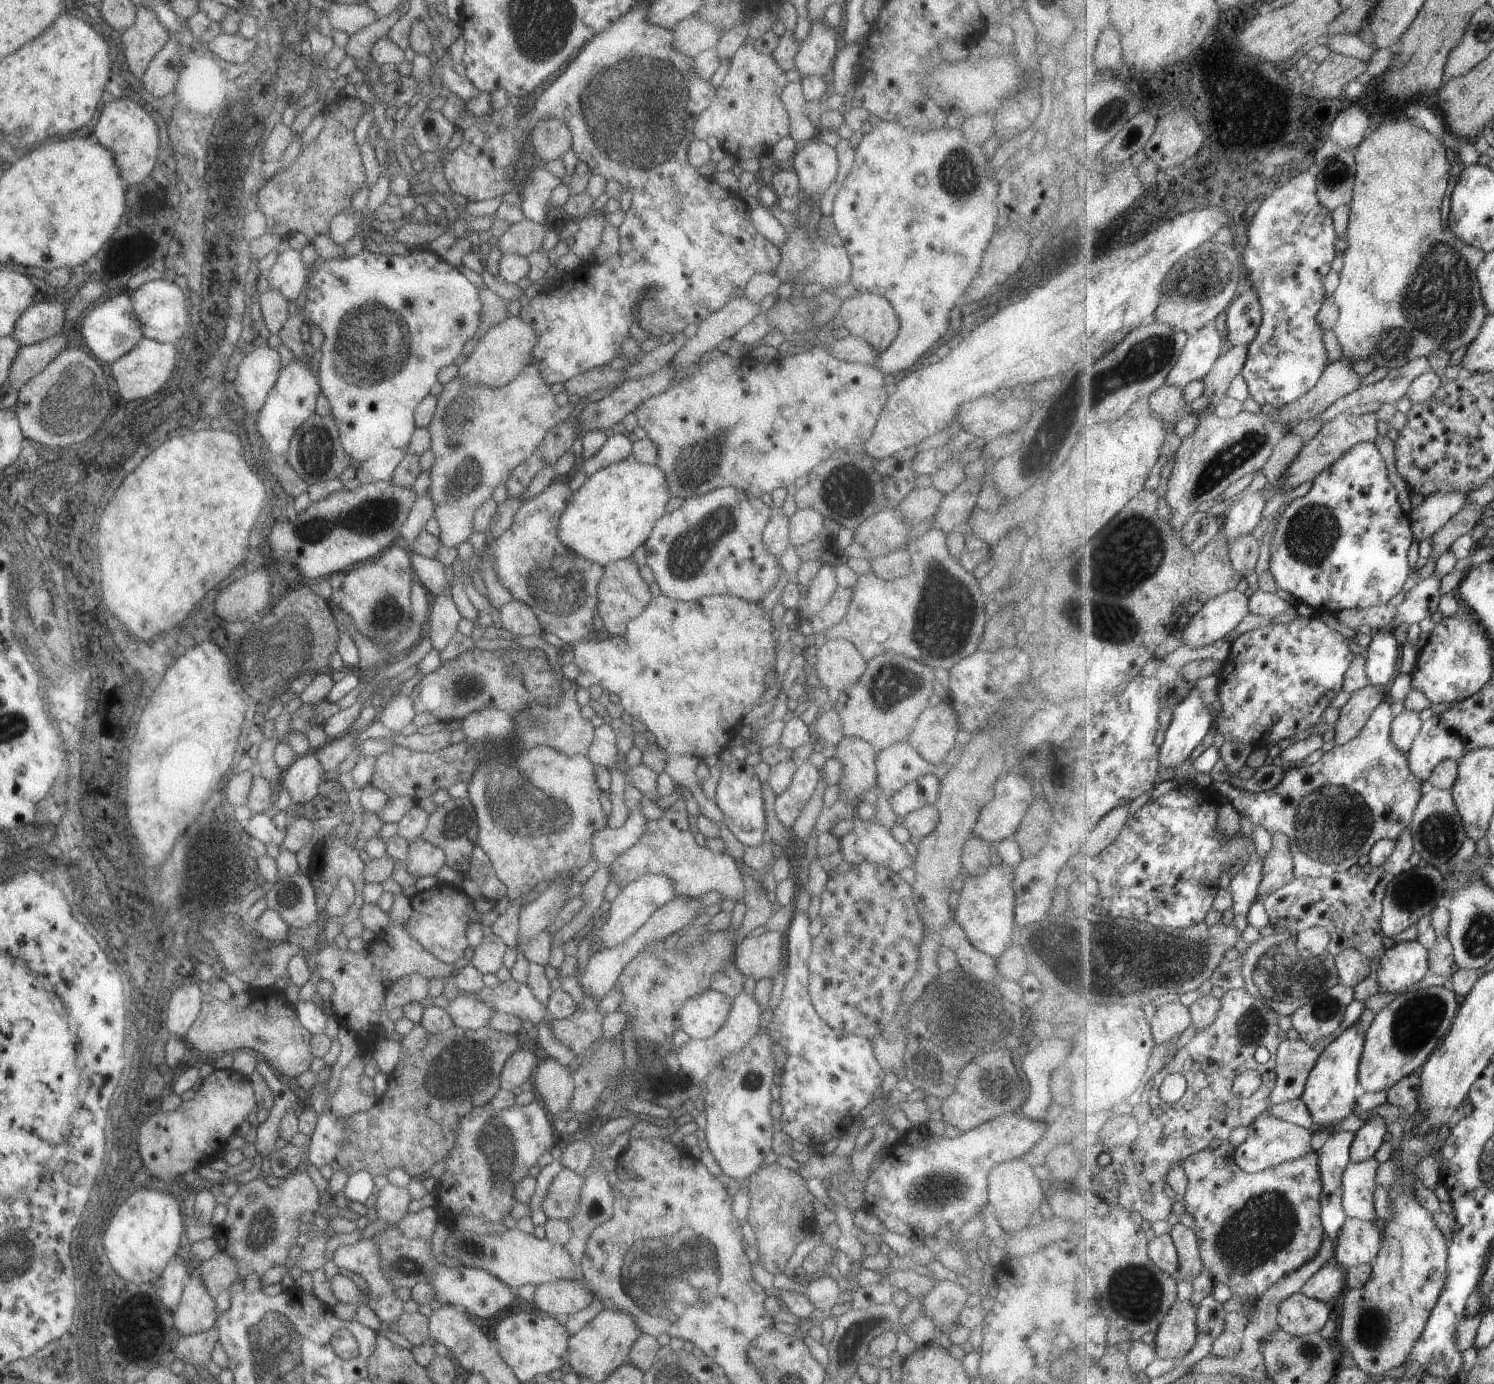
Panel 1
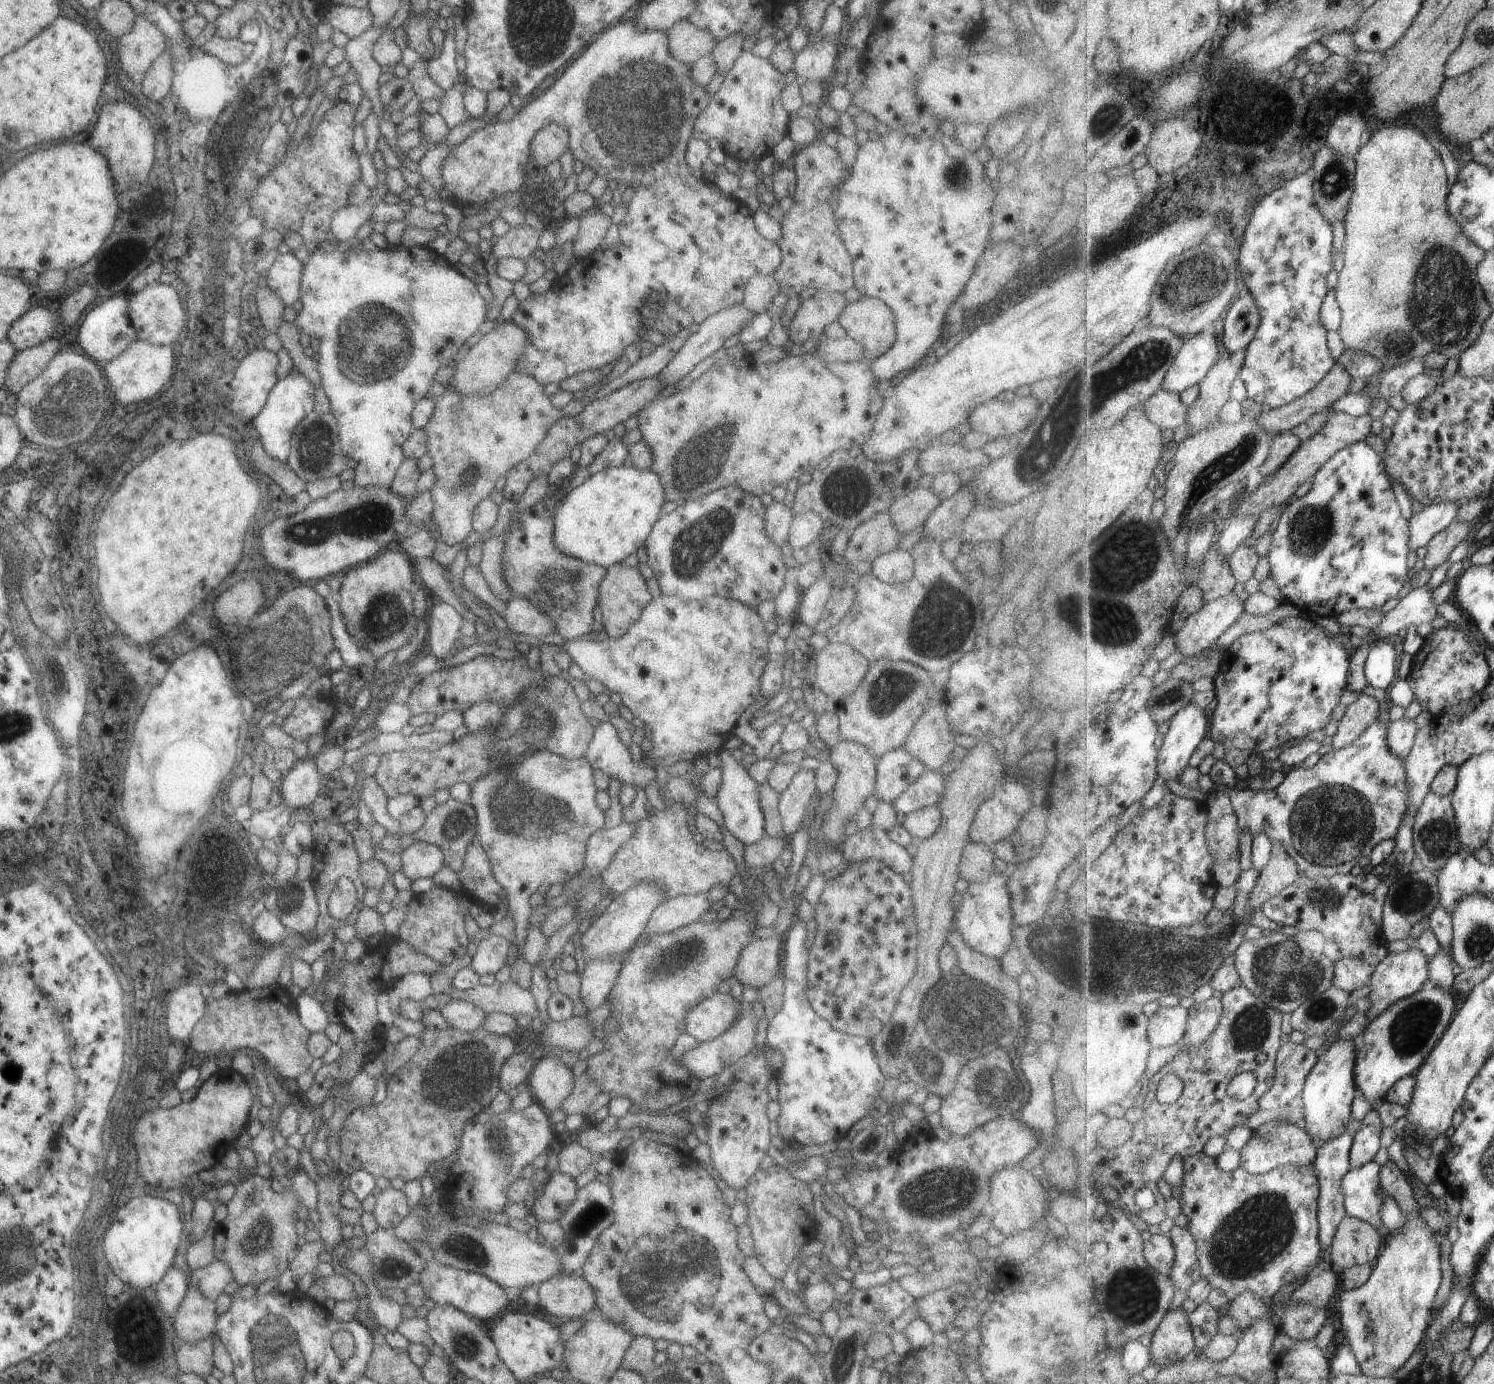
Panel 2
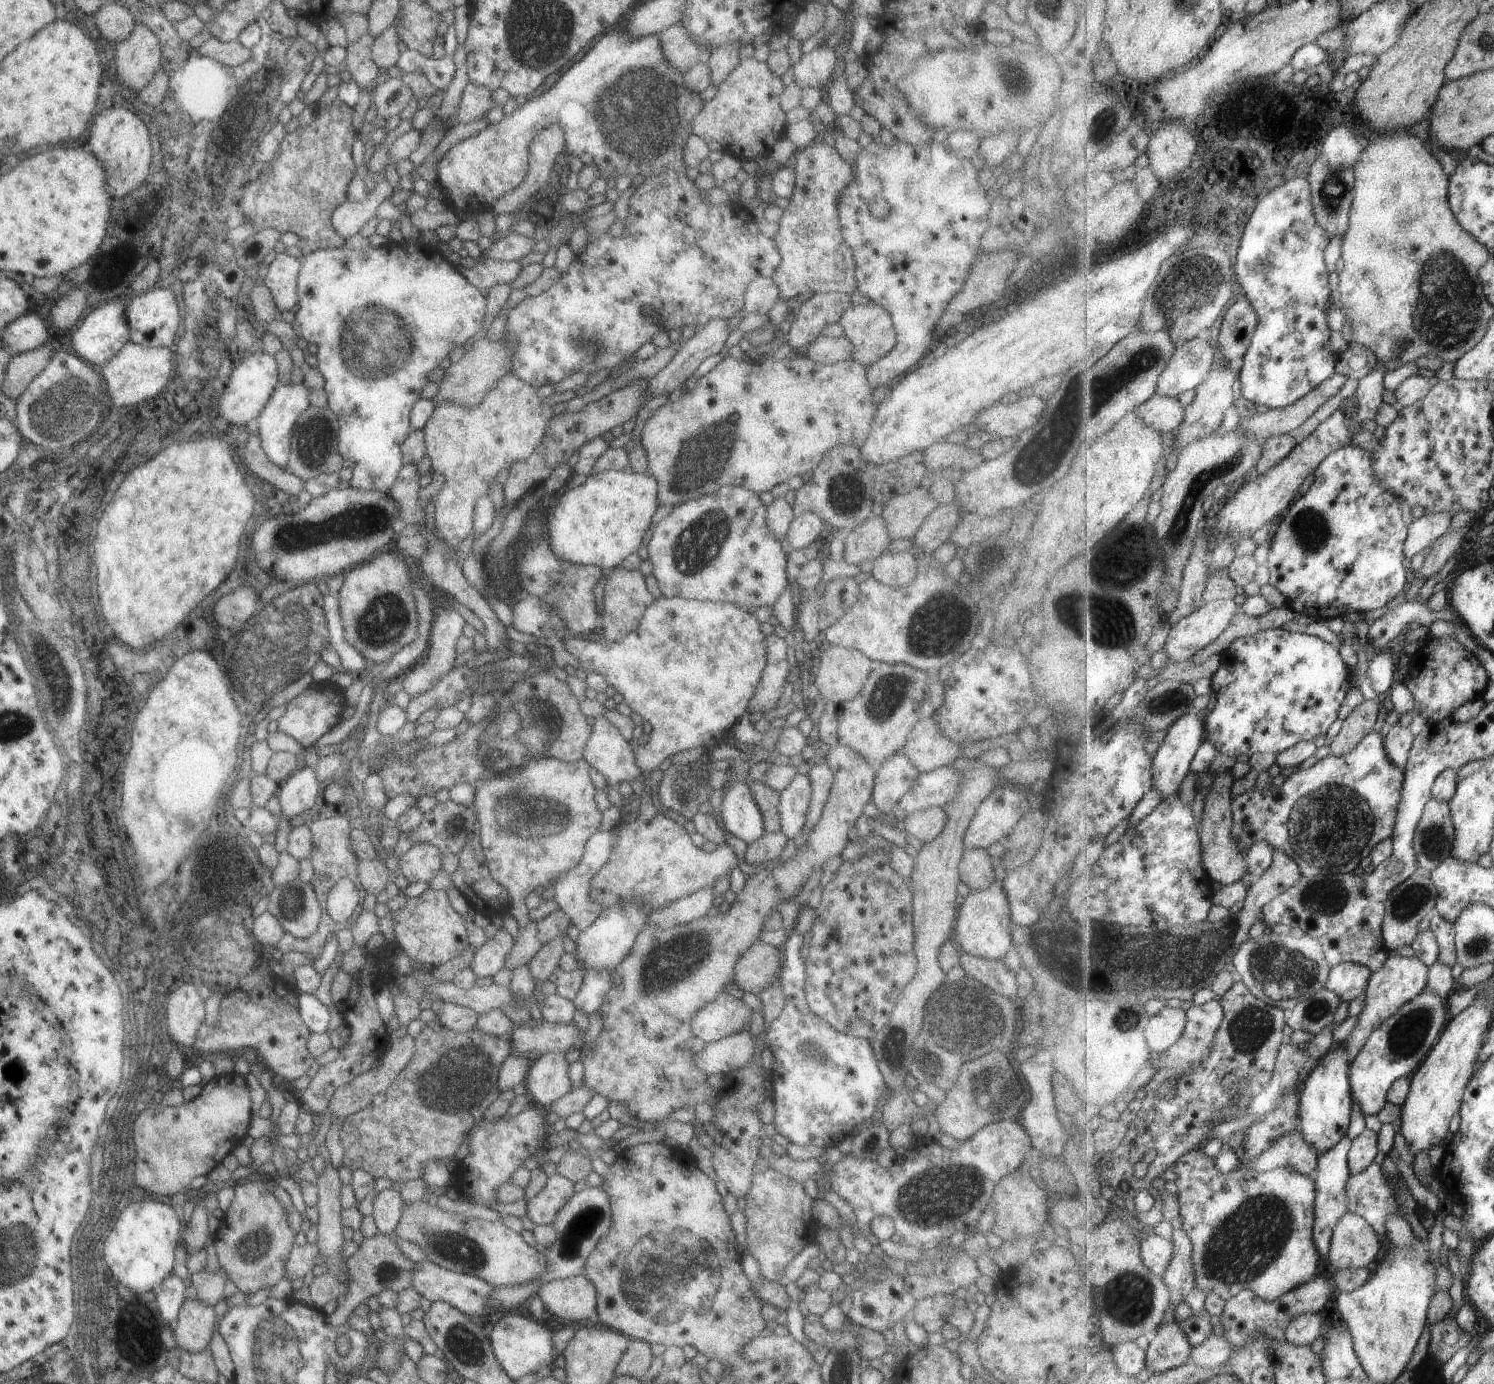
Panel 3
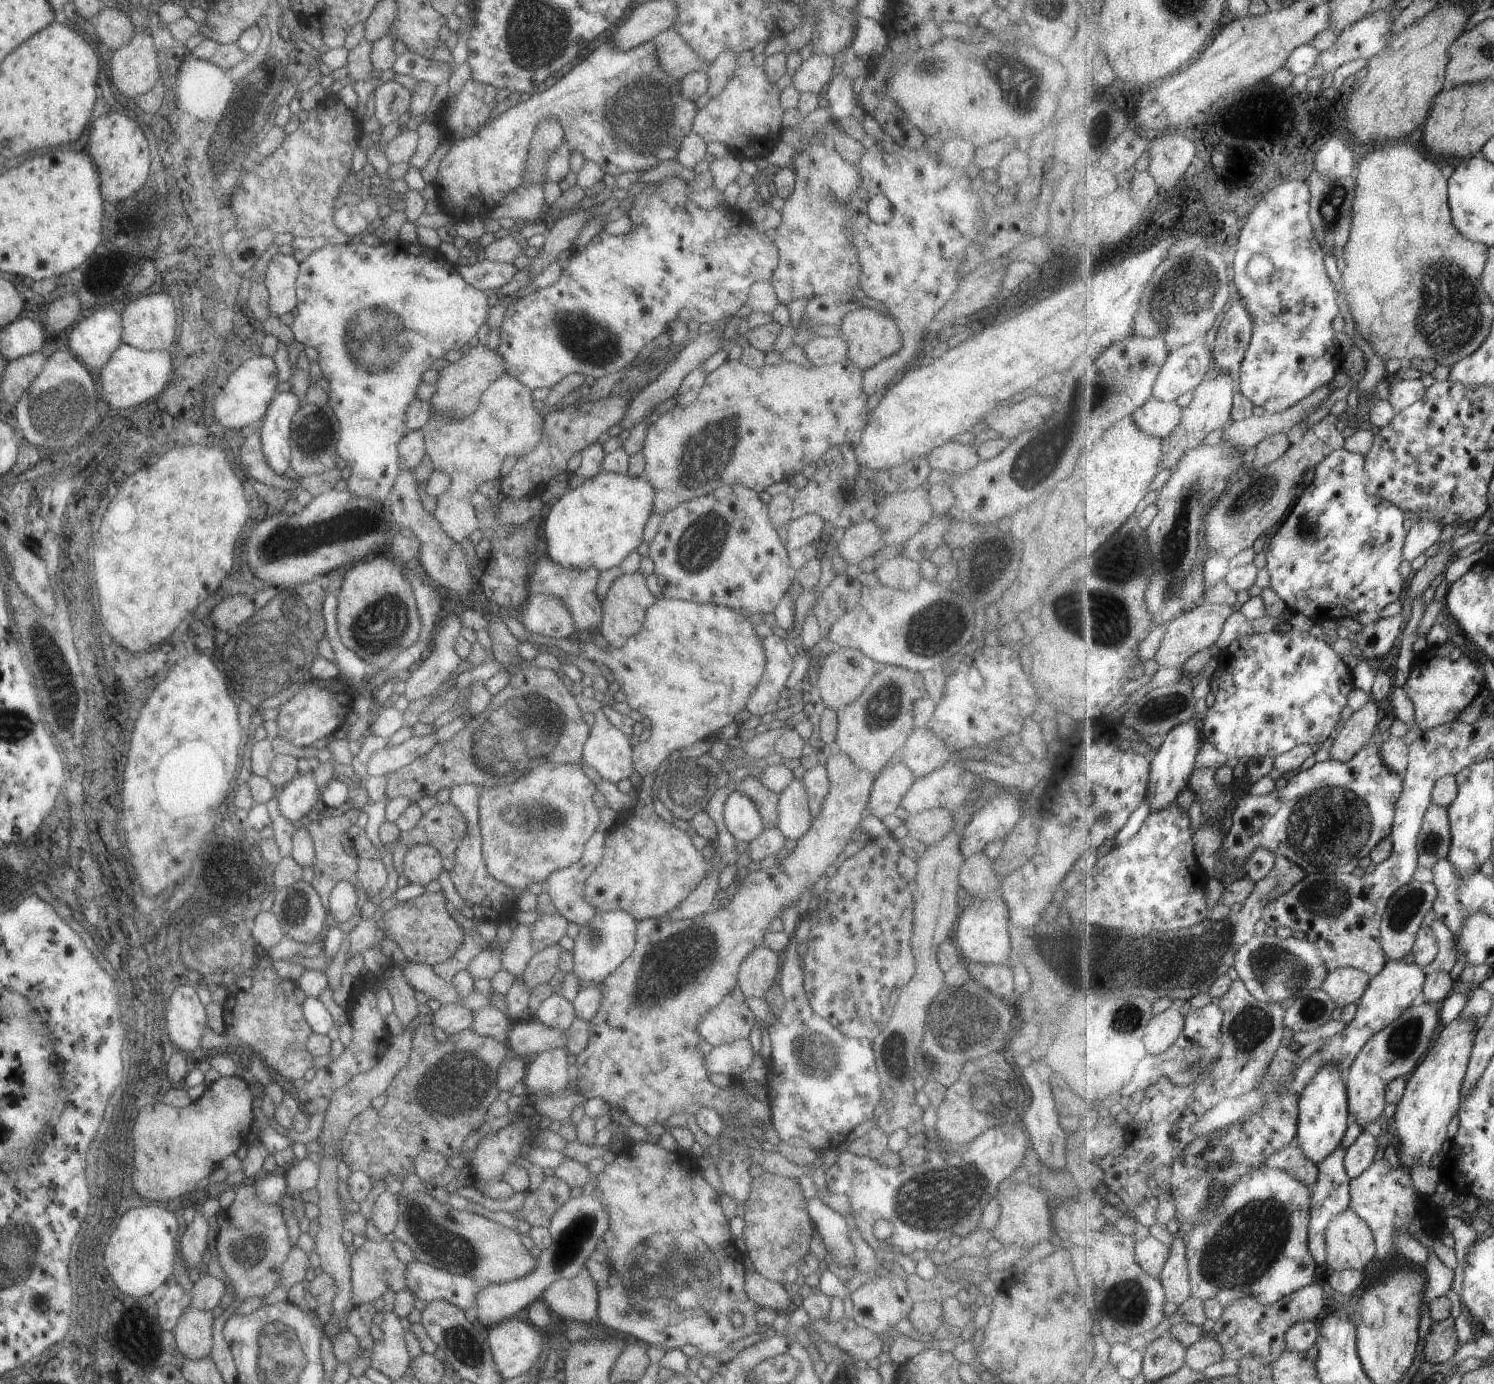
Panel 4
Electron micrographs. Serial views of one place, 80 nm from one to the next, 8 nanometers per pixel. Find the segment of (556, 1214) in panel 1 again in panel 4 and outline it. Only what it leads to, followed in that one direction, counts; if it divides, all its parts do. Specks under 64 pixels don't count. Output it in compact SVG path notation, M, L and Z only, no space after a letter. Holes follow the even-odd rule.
M544 1176L532 1192L527 1190L520 1207L511 1216L523 1219L531 1227L546 1227L550 1218L568 1198L570 1188L557 1177Z

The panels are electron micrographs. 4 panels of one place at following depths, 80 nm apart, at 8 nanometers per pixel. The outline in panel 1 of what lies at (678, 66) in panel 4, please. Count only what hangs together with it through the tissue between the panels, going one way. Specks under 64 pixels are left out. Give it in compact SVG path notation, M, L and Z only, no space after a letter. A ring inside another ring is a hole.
M696 14L682 18L672 28L672 47L689 58L711 48L717 42L721 31L700 21Z

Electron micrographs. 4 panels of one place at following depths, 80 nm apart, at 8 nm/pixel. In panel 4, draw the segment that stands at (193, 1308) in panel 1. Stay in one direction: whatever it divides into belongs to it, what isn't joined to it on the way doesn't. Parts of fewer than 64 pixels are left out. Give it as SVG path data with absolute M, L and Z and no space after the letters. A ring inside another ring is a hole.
M187 1306L170 1330L175 1339L176 1357L191 1360L208 1356L212 1347L211 1311L198 1311Z

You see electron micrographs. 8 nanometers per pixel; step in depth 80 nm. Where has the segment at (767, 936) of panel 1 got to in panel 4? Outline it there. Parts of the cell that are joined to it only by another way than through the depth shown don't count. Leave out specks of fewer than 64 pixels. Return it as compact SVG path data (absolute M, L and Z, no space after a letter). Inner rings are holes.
M767 947L754 948L736 970L736 987L743 998L761 999L777 980L781 955Z

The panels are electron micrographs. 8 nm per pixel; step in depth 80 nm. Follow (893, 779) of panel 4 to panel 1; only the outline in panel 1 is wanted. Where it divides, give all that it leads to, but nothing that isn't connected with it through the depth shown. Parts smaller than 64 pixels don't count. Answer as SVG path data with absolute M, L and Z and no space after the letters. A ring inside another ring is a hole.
M905 740L893 743L886 749L877 752L874 763L877 773L876 787L886 799L900 788L903 788L908 782L919 778L921 775L931 774L933 770L932 765L925 762Z

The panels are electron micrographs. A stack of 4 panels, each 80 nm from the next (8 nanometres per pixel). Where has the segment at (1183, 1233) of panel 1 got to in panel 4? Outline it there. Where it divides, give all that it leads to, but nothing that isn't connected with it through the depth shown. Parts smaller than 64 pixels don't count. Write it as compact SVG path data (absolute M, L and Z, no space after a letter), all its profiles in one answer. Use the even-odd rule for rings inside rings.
M1174 1236L1170 1246L1171 1254L1159 1276L1166 1290L1164 1314L1175 1314L1179 1307L1193 1296L1190 1283L1190 1268L1187 1260L1187 1249L1184 1239Z

